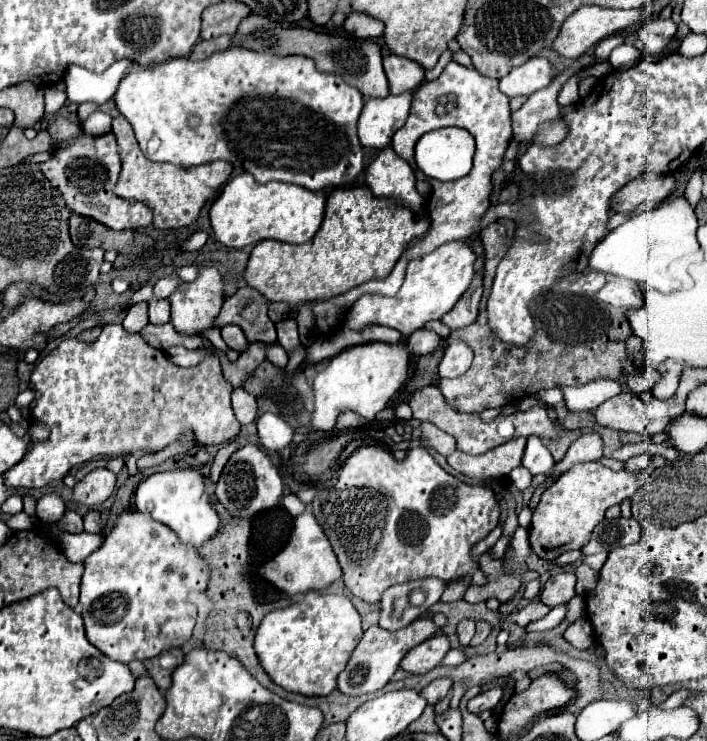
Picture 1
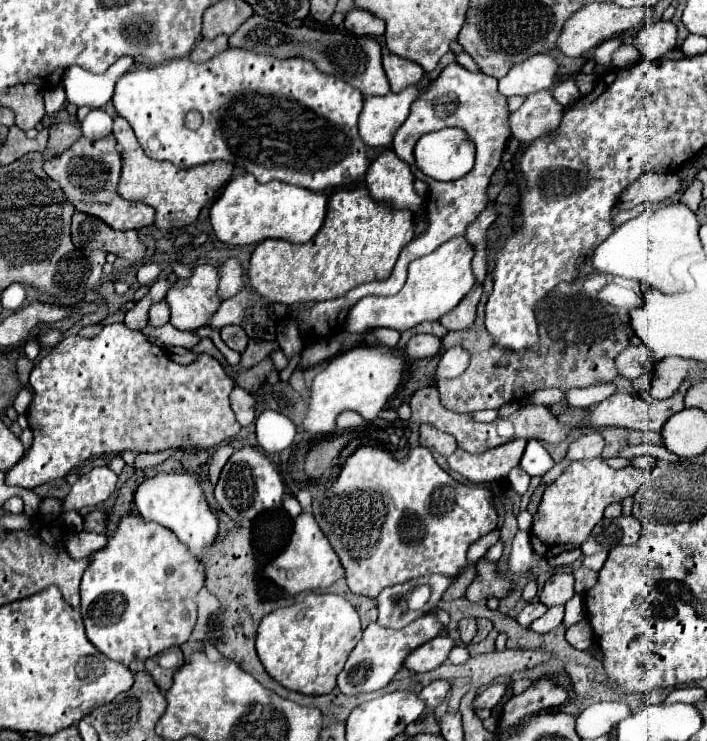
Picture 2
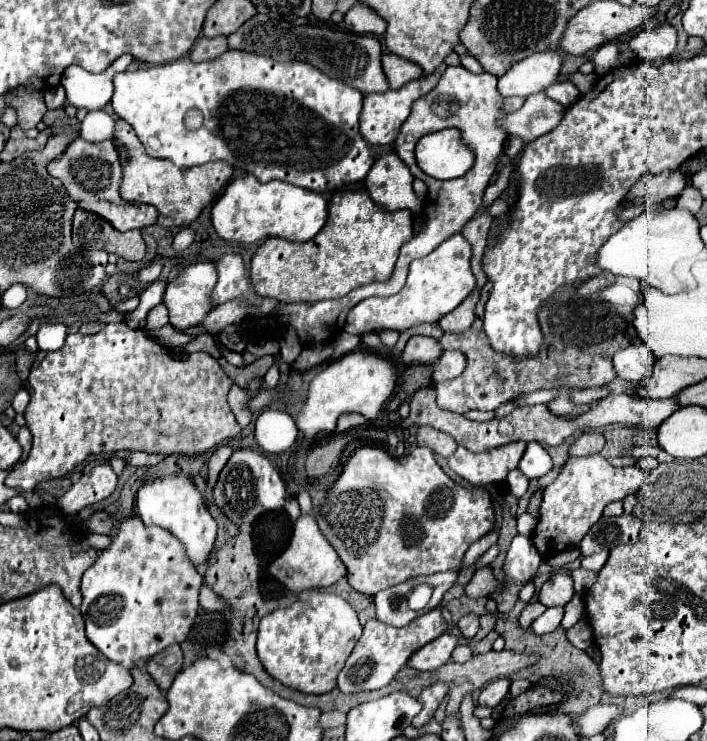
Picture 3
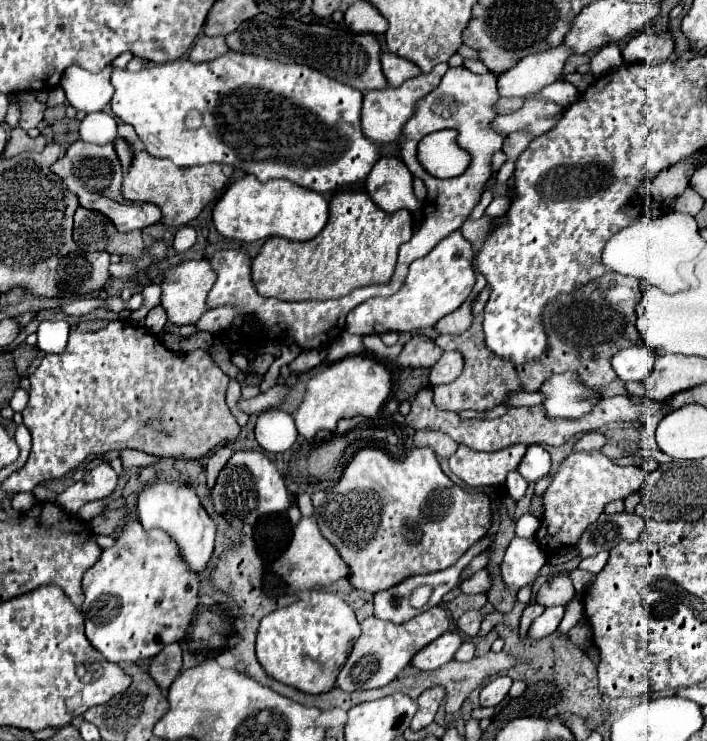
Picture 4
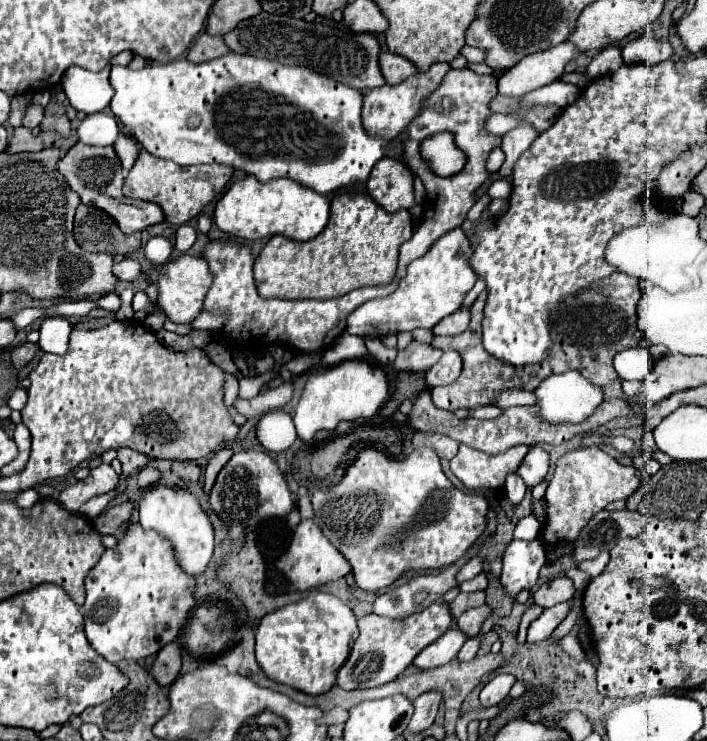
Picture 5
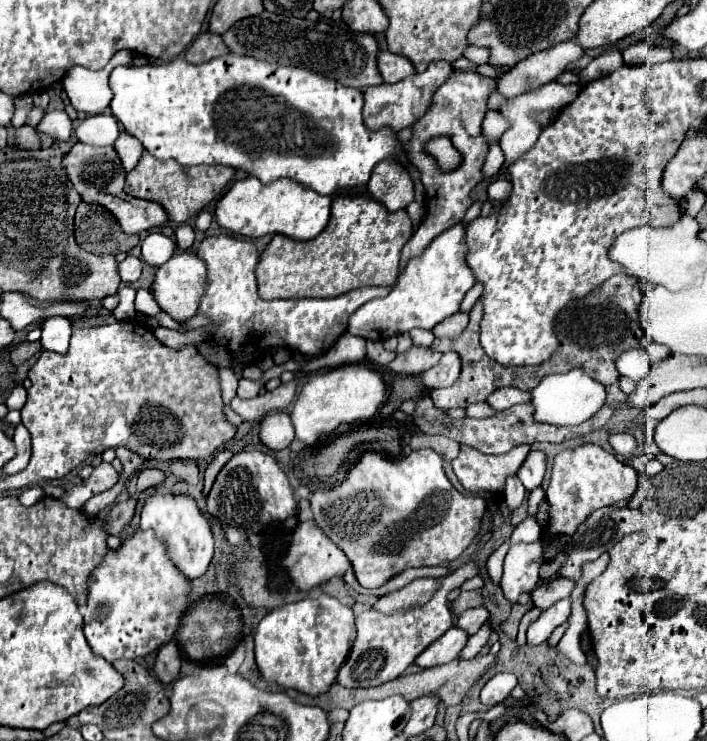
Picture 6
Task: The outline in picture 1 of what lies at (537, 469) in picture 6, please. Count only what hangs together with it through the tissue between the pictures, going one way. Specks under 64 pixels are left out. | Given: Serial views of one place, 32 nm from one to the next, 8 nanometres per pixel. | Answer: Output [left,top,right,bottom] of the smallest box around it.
[522,436,556,474]

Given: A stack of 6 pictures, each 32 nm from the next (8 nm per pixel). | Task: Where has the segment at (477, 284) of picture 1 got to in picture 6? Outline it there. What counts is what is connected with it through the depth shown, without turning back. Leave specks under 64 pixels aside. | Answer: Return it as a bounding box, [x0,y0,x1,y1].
[432,312,468,338]

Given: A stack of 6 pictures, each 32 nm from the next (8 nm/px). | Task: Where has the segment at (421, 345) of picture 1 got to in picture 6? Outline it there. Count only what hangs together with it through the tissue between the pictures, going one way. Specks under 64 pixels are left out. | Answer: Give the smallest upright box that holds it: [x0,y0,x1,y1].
[388,346,442,374]

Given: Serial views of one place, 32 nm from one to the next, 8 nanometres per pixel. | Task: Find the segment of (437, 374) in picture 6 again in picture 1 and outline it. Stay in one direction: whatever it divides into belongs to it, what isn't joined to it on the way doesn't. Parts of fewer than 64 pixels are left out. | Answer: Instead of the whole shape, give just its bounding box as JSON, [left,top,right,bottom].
[438,342,472,378]

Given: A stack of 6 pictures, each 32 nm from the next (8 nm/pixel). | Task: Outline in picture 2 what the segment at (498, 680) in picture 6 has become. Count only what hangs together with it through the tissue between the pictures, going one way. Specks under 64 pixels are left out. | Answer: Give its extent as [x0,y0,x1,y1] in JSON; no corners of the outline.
[472,684,506,710]

